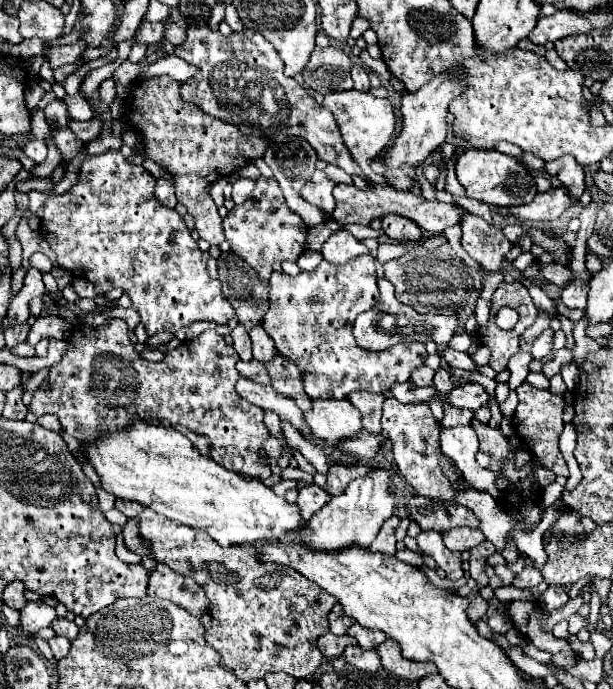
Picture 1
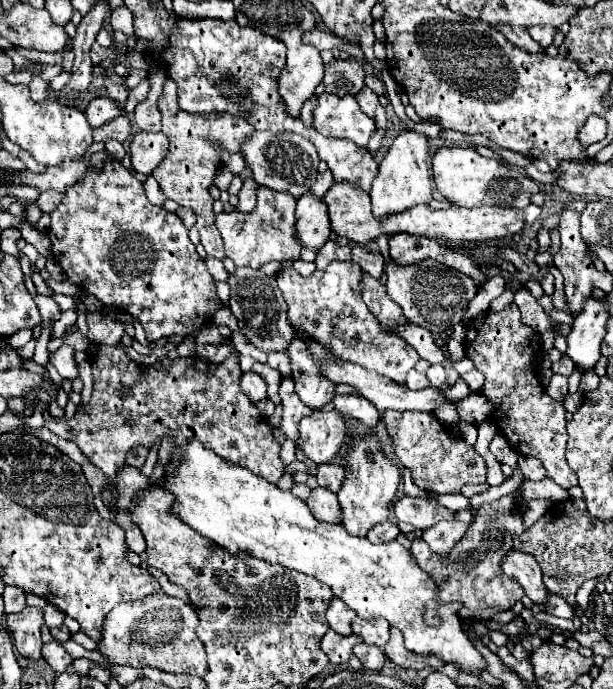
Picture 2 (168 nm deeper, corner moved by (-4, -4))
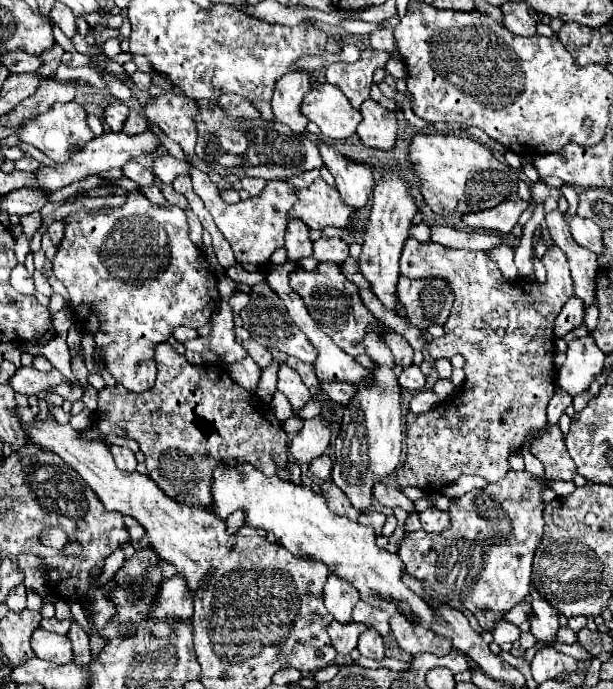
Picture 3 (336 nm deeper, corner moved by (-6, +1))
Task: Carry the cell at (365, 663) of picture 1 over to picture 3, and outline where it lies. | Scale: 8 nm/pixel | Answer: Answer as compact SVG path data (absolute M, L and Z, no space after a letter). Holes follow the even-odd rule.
M368 627L358 639L358 651L368 659L378 659L378 661L384 659L386 649L384 649L384 641L382 641L380 633L376 629Z

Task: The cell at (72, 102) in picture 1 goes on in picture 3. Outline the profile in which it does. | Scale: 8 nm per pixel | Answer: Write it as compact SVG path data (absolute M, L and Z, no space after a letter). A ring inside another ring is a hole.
M116 101L116 103L108 105L104 121L106 121L106 125L108 125L110 131L122 131L122 127L124 127L128 115L130 115L128 107L126 107L122 101Z

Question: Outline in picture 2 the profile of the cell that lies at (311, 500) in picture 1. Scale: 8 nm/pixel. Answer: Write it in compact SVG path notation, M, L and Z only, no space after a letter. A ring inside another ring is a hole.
M314 488L306 500L310 512L314 512L316 520L320 522L340 522L340 506L336 494L326 488Z

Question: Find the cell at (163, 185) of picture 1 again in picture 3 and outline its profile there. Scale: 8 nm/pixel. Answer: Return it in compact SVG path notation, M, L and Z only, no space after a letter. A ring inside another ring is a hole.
M132 161L128 165L122 167L122 175L136 181L138 185L154 185L154 175L150 169L146 169L144 165L140 165L138 161Z

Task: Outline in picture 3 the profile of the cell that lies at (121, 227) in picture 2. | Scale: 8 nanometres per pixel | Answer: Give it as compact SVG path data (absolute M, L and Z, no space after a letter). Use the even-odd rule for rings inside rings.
M132 191L128 197L126 197L126 205L124 207L116 207L116 209L102 209L104 213L102 215L96 215L96 217L90 217L90 215L78 215L78 217L70 217L68 219L68 229L66 229L66 235L58 247L58 253L54 257L54 275L58 281L62 281L68 289L68 295L70 295L70 303L72 305L72 311L74 315L82 315L86 317L86 321L76 321L78 327L92 335L94 337L94 349L96 349L96 355L102 359L102 363L106 365L106 369L110 371L110 375L120 383L124 385L126 389L134 391L134 393L142 393L142 391L148 391L150 387L154 387L154 381L156 381L156 361L154 361L154 351L156 351L156 345L168 341L168 337L172 335L172 329L178 327L178 325L184 325L184 327L192 327L192 329L198 329L202 325L206 325L210 321L210 315L212 315L212 301L218 303L220 295L218 295L218 289L216 289L216 275L208 269L206 265L206 259L202 255L202 251L190 241L188 237L188 221L186 221L186 213L180 209L180 207L158 207L154 203L150 203L144 195Z

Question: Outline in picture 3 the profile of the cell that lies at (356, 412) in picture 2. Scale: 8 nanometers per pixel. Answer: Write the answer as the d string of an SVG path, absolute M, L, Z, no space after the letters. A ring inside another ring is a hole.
M322 383L322 389L332 401L336 401L340 405L346 405L350 401L350 397L356 393L356 387L350 383Z

